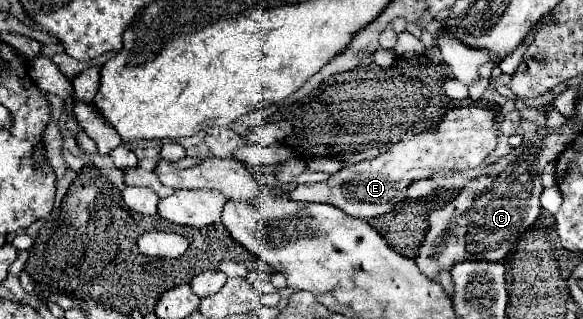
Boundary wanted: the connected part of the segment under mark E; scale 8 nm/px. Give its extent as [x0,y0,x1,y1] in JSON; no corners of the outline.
[288,107,498,221]

